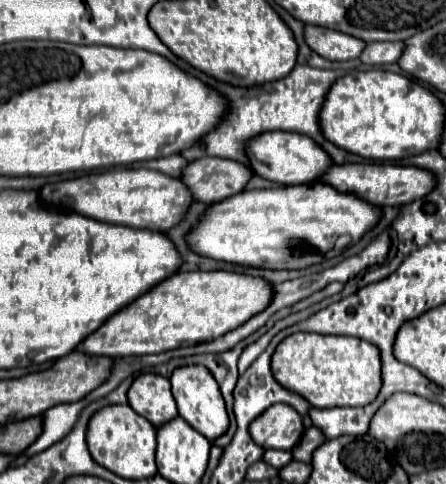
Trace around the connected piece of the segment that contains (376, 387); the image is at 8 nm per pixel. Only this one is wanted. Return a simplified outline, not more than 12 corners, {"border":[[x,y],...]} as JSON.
{"border":[[296,332],[274,378],[314,408],[366,406],[380,350],[360,338]]}

